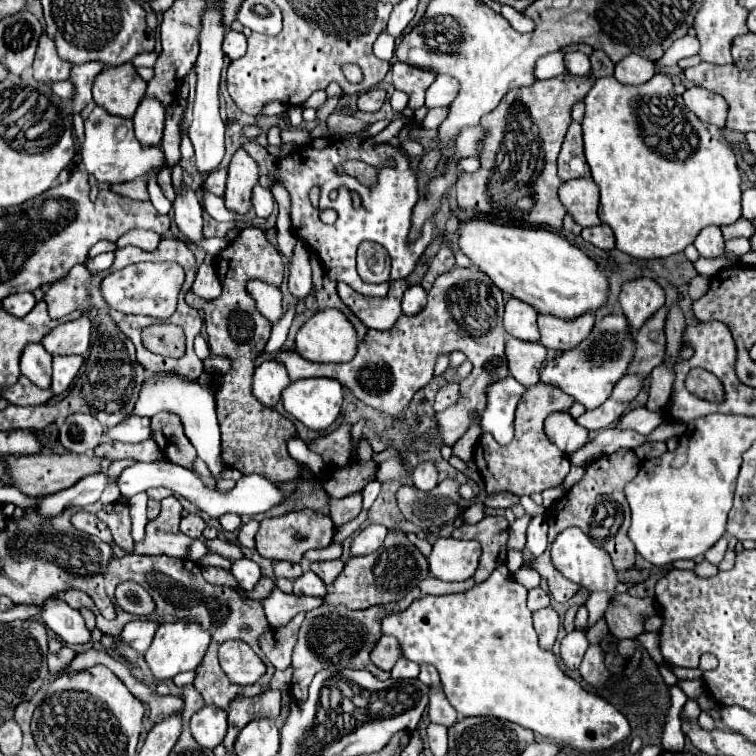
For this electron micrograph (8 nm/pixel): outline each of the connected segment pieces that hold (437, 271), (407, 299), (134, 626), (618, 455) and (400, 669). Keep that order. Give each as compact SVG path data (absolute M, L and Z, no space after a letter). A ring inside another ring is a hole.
M441 246L441 250L437 252L437 256L433 258L433 262L431 262L431 266L429 266L429 270L427 270L421 286L429 292L431 286L433 286L433 282L435 282L435 278L441 276L441 274L445 274L445 272L449 272L451 268L455 268L455 256L453 256L453 252L451 252L449 246Z
M411 286L403 296L403 314L415 316L427 304L427 292L421 286Z
M135 620L135 622L129 622L129 624L123 628L119 640L121 640L123 644L131 646L133 650L145 654L145 650L149 648L149 644L151 644L151 640L153 640L155 630L157 630L157 624L155 624L155 622Z
M617 450L615 454L607 454L597 458L595 462L585 466L585 476L553 506L555 522L549 524L549 544L555 540L559 532L569 526L579 526L597 546L605 548L611 554L613 566L617 570L627 570L635 566L635 546L627 536L629 530L629 506L623 494L627 482L631 482L639 470L641 460L633 450Z
M399 658L397 664L391 670L391 676L393 678L417 678L419 676L419 666L415 662Z

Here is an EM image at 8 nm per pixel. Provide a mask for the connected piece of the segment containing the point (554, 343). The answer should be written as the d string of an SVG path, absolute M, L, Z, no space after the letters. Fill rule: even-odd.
M589 312L575 320L561 320L555 316L541 314L537 322L541 332L541 344L557 352L567 352L579 346L579 342L583 342L583 338L591 334L591 328L595 324L595 314Z

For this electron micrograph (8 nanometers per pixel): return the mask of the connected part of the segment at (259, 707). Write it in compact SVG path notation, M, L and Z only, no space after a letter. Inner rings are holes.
M267 690L267 692L257 694L253 698L233 700L229 706L229 712L227 712L229 730L223 740L227 754L233 754L233 742L245 724L249 724L255 718L263 718L263 716L277 720L279 710L281 710L281 692L279 690Z

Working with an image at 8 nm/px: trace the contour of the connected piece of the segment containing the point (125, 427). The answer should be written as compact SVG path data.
M131 416L129 420L123 420L121 424L117 424L111 430L105 430L105 434L111 440L119 440L119 442L127 442L127 444L137 444L143 440L151 438L151 424L149 418L141 418L141 416Z

